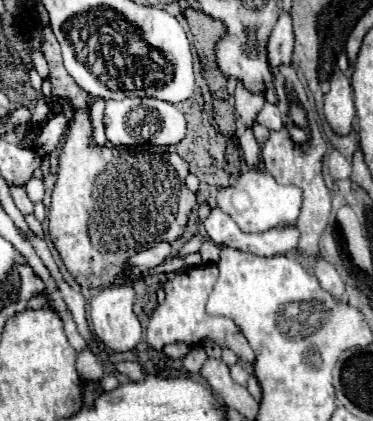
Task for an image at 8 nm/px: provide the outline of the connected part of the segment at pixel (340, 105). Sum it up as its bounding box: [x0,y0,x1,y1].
[324,70,356,136]

